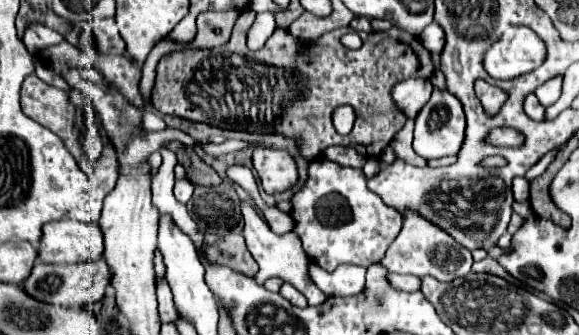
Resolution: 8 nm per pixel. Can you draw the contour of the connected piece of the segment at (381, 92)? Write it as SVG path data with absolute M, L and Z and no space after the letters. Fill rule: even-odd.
M236 19L236 25L232 29L232 39L220 47L214 47L214 49L184 47L184 49L174 49L166 53L156 67L156 79L154 79L150 103L160 113L176 115L176 117L192 119L192 121L206 121L224 129L246 129L252 133L270 133L270 131L282 133L286 137L296 139L300 143L302 155L310 161L320 157L324 149L330 145L352 147L360 151L364 157L374 157L374 155L378 157L406 123L404 113L392 101L392 87L404 79L420 75L422 65L420 65L418 53L412 49L414 35L406 35L406 31L398 31L398 27L392 27L390 31L374 31L374 33L360 31L358 35L362 37L364 45L354 51L340 43L340 37L344 33L350 33L350 27L334 29L322 35L322 39L318 39L318 43L314 43L314 47L306 51L306 55L314 55L314 59L306 63L306 59L298 59L298 51L300 51L298 39L290 37L288 31L284 29L276 29L274 35L264 45L264 49L250 51L246 43L242 43L240 19ZM264 67L274 67L274 69L282 69L290 73L294 87L288 89L286 85L282 89L276 89L274 83L262 85L260 75L266 79L270 77L270 69L264 69ZM346 103L354 107L356 123L348 135L338 135L332 125L332 113L336 107L346 105Z

